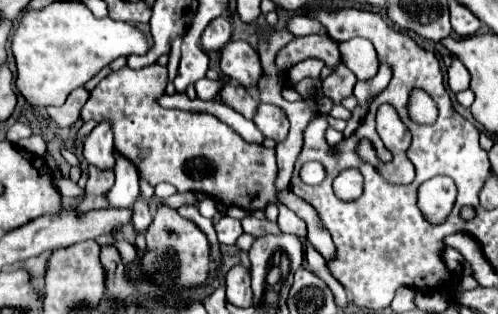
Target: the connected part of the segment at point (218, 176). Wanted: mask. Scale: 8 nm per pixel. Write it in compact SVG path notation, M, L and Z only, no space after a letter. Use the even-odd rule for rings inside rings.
M152 64L152 66L140 68L140 70L132 70L132 68L124 66L116 72L110 72L90 92L90 100L88 100L88 104L84 104L80 118L84 122L88 122L88 120L96 120L96 122L108 120L112 124L112 130L114 130L116 150L136 166L138 178L144 180L144 182L150 182L152 186L156 186L160 182L168 182L168 184L176 186L178 192L204 190L212 198L220 198L222 202L226 202L230 206L240 206L248 212L264 210L266 204L278 202L276 200L276 188L274 188L274 180L276 180L276 174L278 174L274 150L266 148L262 144L248 144L228 124L220 122L218 118L214 118L210 114L162 108L160 104L156 104L156 98L164 94L166 84L168 84L166 66Z

